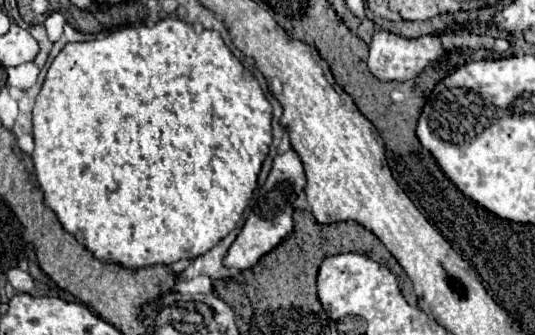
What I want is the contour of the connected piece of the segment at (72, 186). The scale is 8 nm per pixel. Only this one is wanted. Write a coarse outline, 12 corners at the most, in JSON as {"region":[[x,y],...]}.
{"region":[[216,30],[66,44],[46,206],[96,260],[240,224],[272,106]]}

